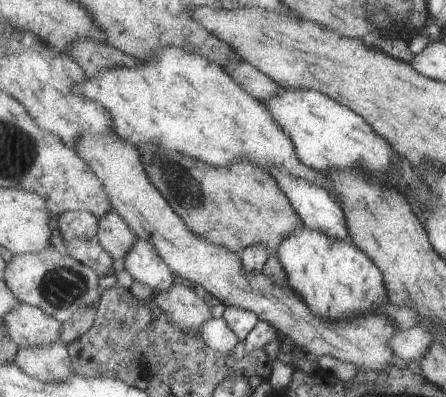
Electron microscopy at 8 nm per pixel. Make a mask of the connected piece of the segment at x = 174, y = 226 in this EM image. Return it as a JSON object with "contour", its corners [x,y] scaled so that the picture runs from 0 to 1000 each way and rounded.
{"contour":[[[258,332],[226,343],[200,338],[177,353],[170,380],[231,458],[231,474],[240,474],[256,526],[289,564],[307,599],[339,610],[374,670],[408,708],[475,741],[509,773],[572,786],[585,809],[599,809],[650,846],[697,899],[713,902],[735,892],[787,912],[803,929],[836,937],[854,937],[877,922],[877,904],[886,897],[877,851],[886,851],[886,841],[895,836],[895,816],[886,816],[877,796],[841,788],[796,796],[791,806],[769,811],[715,801],[661,728],[648,718],[630,720],[628,710],[612,705],[594,685],[554,685],[538,640],[491,615],[473,615],[471,605],[428,584],[410,547],[390,531],[374,509],[374,496],[345,466],[330,438],[327,416],[321,413],[321,383],[300,363],[289,363]]]}

